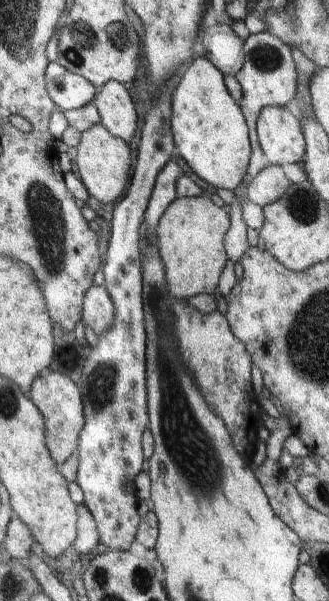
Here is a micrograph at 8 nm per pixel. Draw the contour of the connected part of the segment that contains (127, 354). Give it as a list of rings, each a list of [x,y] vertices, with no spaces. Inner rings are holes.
[[[177,77],[173,79],[173,81],[169,81],[160,91],[156,92],[156,100],[154,100],[154,104],[152,104],[152,108],[148,110],[148,114],[146,114],[146,122],[144,122],[144,126],[142,126],[142,138],[140,138],[140,147],[138,150],[138,165],[136,166],[136,170],[134,170],[134,177],[130,180],[130,188],[128,188],[128,194],[126,196],[122,196],[122,199],[118,200],[115,204],[113,218],[112,218],[112,236],[110,238],[108,249],[106,250],[106,259],[103,262],[103,268],[101,271],[104,273],[104,287],[107,288],[107,292],[113,301],[115,306],[115,318],[110,326],[110,329],[107,330],[106,333],[103,333],[101,337],[98,338],[98,344],[92,348],[92,352],[88,354],[86,357],[86,362],[84,363],[84,368],[82,368],[82,390],[84,390],[84,408],[83,414],[85,417],[85,426],[83,430],[80,432],[77,441],[77,450],[76,455],[80,459],[80,465],[78,466],[78,477],[76,478],[76,483],[82,489],[84,493],[84,502],[83,504],[90,510],[92,514],[93,520],[95,521],[95,526],[97,529],[98,535],[98,542],[102,543],[105,547],[110,548],[112,551],[128,551],[129,547],[133,542],[136,541],[136,536],[138,533],[139,525],[141,524],[142,518],[138,513],[139,508],[139,499],[137,498],[137,489],[135,486],[135,479],[136,476],[142,471],[143,465],[143,433],[149,429],[149,419],[147,416],[147,388],[145,386],[145,327],[143,324],[144,321],[144,312],[143,312],[143,301],[142,301],[142,292],[143,292],[143,277],[141,274],[141,252],[140,252],[140,245],[142,242],[142,224],[144,221],[144,214],[146,208],[148,207],[152,190],[155,186],[155,181],[157,180],[158,174],[162,171],[162,168],[168,163],[168,160],[171,160],[173,154],[176,154],[175,145],[173,142],[173,133],[171,130],[171,104],[170,104],[170,92],[172,92],[172,88],[177,81]]]

